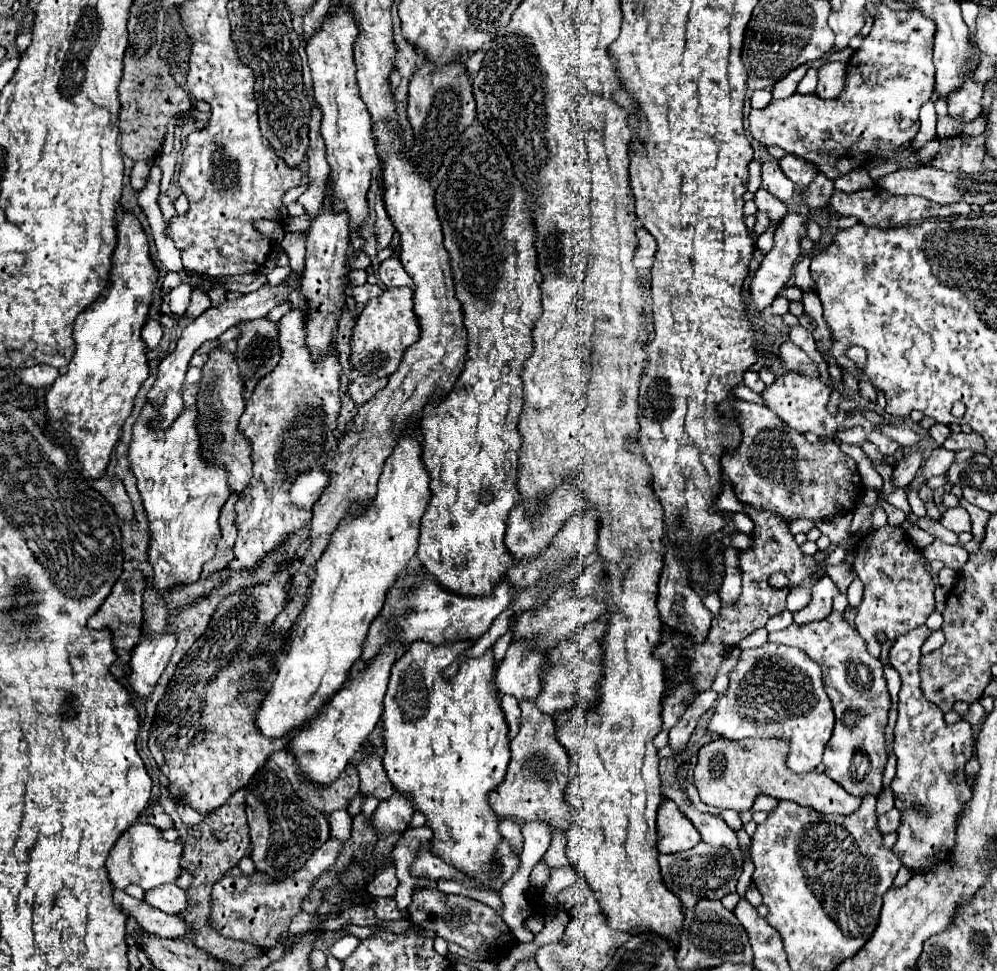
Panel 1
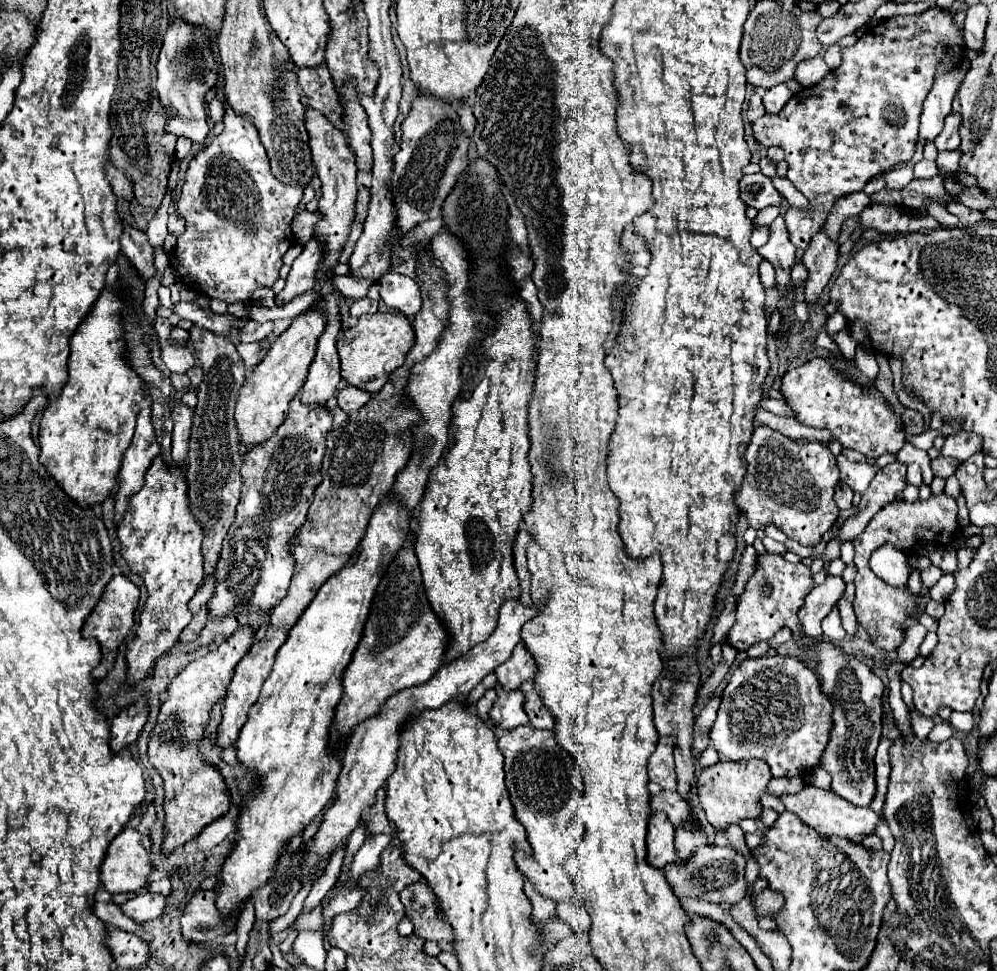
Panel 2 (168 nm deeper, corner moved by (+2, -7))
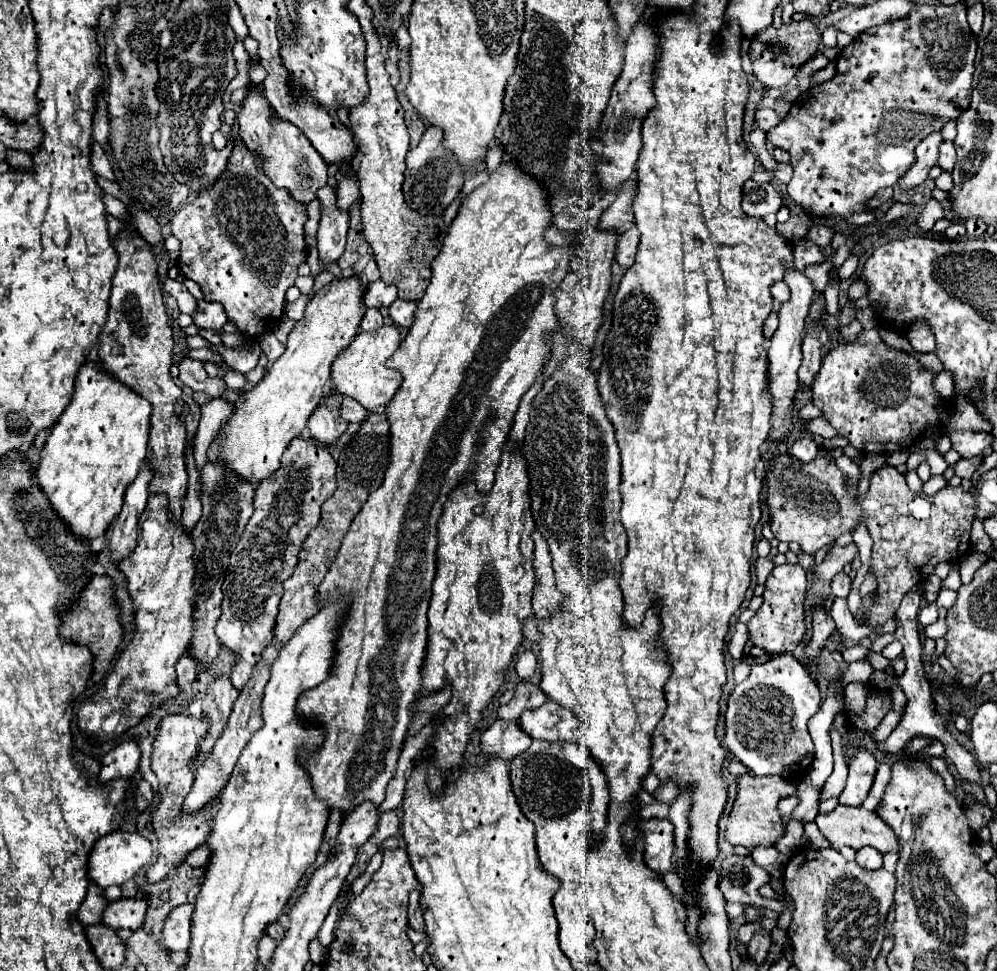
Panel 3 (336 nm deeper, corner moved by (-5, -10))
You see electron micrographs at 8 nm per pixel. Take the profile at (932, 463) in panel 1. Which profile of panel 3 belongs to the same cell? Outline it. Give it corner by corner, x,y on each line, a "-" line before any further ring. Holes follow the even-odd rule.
960,458
952,468
954,468
956,476
960,476
960,478
972,478
972,474
978,468
978,462
970,460
970,458

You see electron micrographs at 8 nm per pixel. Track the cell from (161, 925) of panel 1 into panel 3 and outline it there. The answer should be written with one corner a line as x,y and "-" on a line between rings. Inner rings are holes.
92,886
88,890
88,896
84,898
84,904
80,906
80,922
84,926
92,926
92,924
102,924
102,912
108,906
108,900
104,898
104,888
100,886

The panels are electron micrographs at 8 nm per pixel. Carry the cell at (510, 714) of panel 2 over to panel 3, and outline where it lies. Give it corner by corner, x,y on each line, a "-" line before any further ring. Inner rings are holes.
496,718
496,722
482,734
482,754
486,758
500,756
502,760
512,760
524,752
530,742
532,738
528,738
518,722

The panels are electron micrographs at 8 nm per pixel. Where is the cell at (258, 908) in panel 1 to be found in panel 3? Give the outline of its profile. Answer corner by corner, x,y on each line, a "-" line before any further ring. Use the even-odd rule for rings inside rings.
182,904
168,914
168,920
162,932
162,942
160,942
164,944
164,948
168,948
170,952
188,950
192,914
194,914
194,904

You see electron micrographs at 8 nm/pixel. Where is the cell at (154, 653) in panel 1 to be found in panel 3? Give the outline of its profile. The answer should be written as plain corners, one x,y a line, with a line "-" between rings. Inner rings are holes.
126,738
102,758
102,770
98,778
102,782
120,776
130,778
138,770
138,762
140,762
140,746
134,738

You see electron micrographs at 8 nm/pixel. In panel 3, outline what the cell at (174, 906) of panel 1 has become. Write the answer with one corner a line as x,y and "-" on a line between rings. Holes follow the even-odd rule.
120,898
120,900
108,904
108,908
104,910
104,922
106,922
106,926
110,926
114,930
120,930
120,928
138,930
144,924
146,912
148,912
146,900

